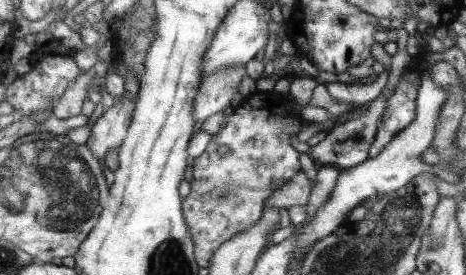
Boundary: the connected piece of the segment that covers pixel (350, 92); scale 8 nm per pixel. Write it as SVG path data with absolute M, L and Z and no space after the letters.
M386 59L385 71L377 75L377 79L372 83L343 83L340 81L335 81L326 83L325 87L335 102L339 100L339 102L345 102L345 104L365 106L381 95L383 88L387 84L389 71L389 63Z

